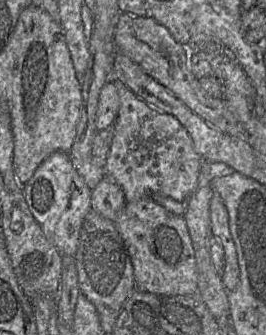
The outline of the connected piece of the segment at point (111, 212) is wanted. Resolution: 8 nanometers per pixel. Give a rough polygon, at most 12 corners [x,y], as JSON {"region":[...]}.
{"region":[[107,176],[92,190],[91,209],[116,222],[122,188]]}

